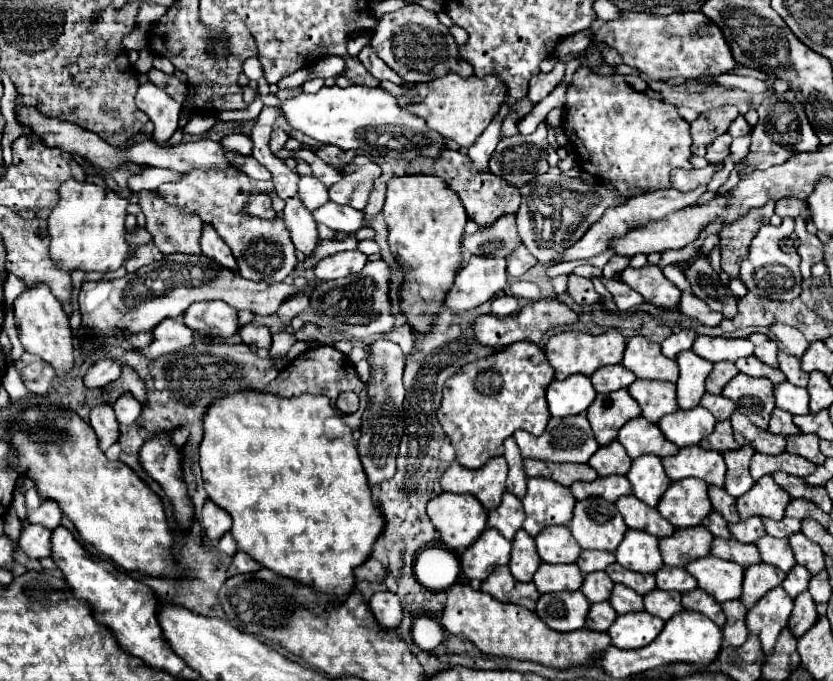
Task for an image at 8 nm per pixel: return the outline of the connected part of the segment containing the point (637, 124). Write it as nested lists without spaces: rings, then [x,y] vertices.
[[[587,67],[578,68],[567,90],[563,130],[571,140],[579,168],[599,178],[603,184],[615,186],[615,190],[619,190],[619,194],[623,196],[627,196],[635,188],[641,188],[645,192],[665,190],[669,186],[669,172],[673,168],[691,168],[689,124],[679,116],[675,106],[649,98],[645,92],[633,90],[621,74],[605,78],[591,72]]]

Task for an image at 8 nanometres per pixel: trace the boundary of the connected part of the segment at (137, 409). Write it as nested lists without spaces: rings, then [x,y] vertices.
[[[123,394],[123,396],[113,404],[113,408],[115,408],[115,414],[117,414],[119,424],[131,426],[131,422],[135,422],[135,420],[139,418],[143,406],[141,406],[131,394]]]

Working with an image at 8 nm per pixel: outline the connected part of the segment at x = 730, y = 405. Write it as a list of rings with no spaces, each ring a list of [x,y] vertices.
[[[705,392],[703,398],[701,398],[701,404],[717,418],[717,420],[729,420],[731,412],[735,410],[735,402],[731,402],[729,398],[725,396],[715,396],[715,394],[709,394]]]

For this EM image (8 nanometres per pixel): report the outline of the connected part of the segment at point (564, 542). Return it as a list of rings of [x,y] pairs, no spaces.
[[[547,526],[535,536],[537,552],[543,562],[567,564],[579,558],[579,544],[571,536],[567,526]]]

